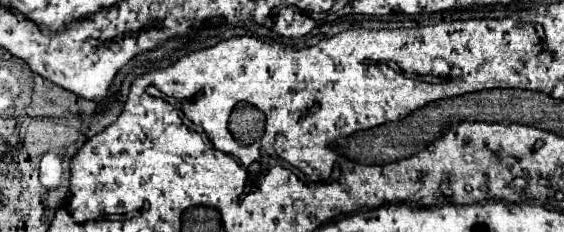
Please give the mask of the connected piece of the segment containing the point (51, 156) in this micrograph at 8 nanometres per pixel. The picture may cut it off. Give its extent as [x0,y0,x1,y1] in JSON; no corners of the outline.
[41,153,63,191]

